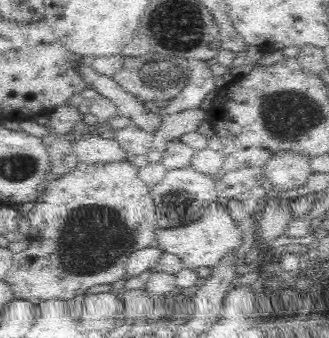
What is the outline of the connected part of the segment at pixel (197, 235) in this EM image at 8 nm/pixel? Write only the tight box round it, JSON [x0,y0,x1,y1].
[154,203,242,270]

